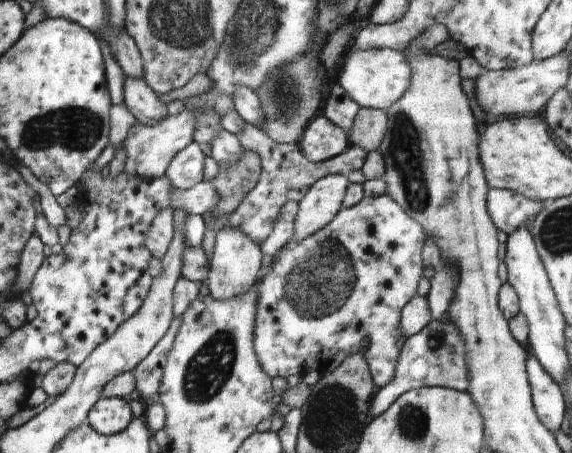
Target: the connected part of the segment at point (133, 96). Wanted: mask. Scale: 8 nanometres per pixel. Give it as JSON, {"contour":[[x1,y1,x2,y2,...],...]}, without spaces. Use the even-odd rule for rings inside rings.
{"contour":[[127,78,125,101,137,121,149,127,155,127,169,117,168,105,159,99,159,95,151,84,147,83,146,78]]}

